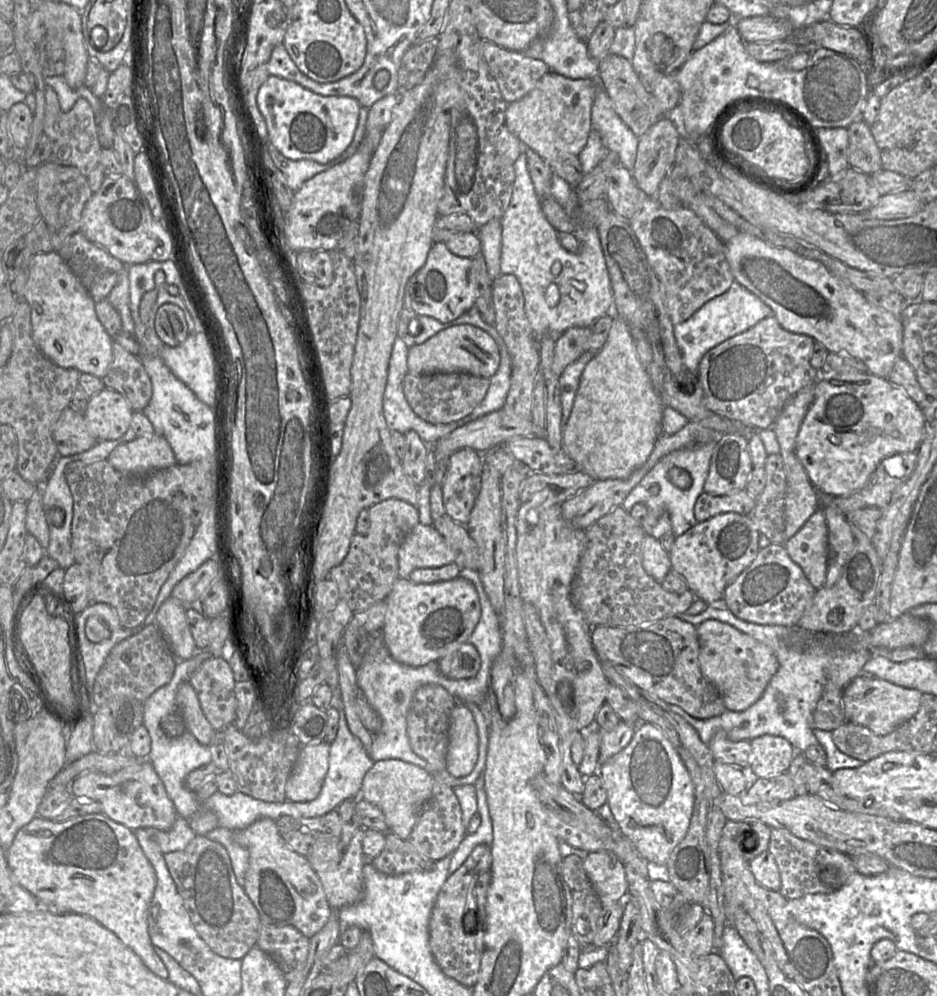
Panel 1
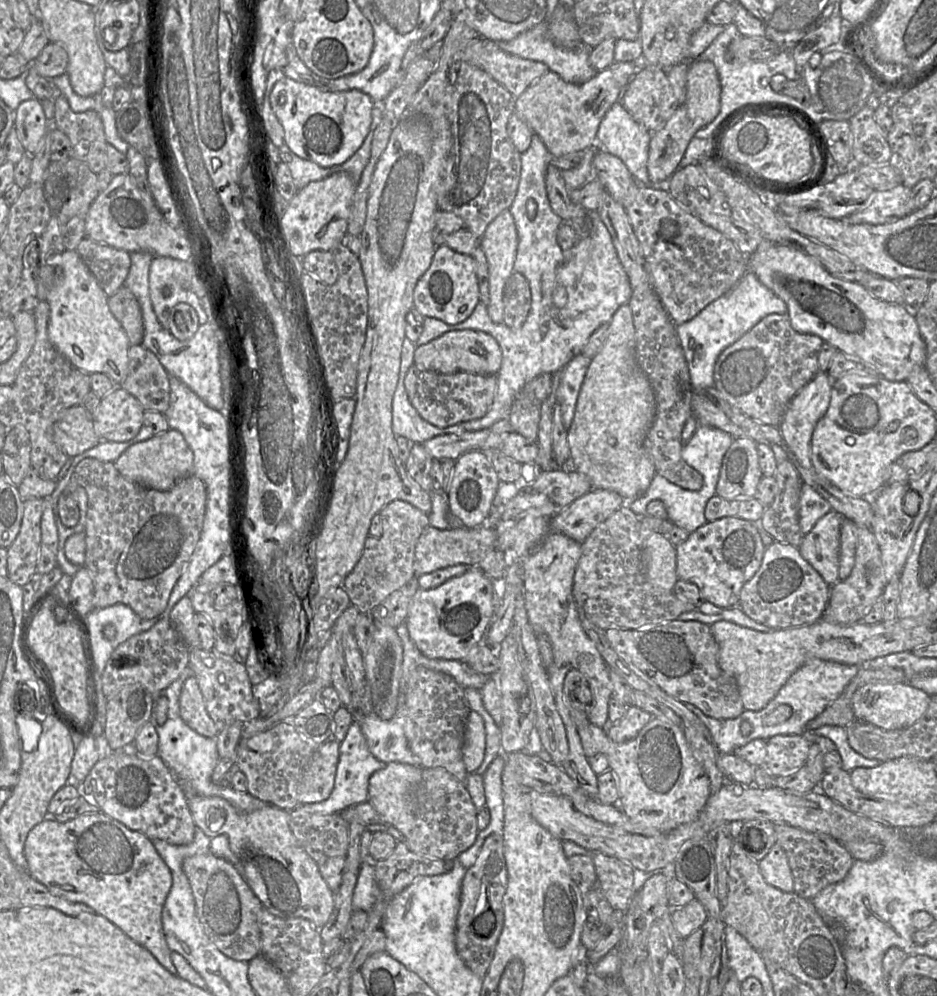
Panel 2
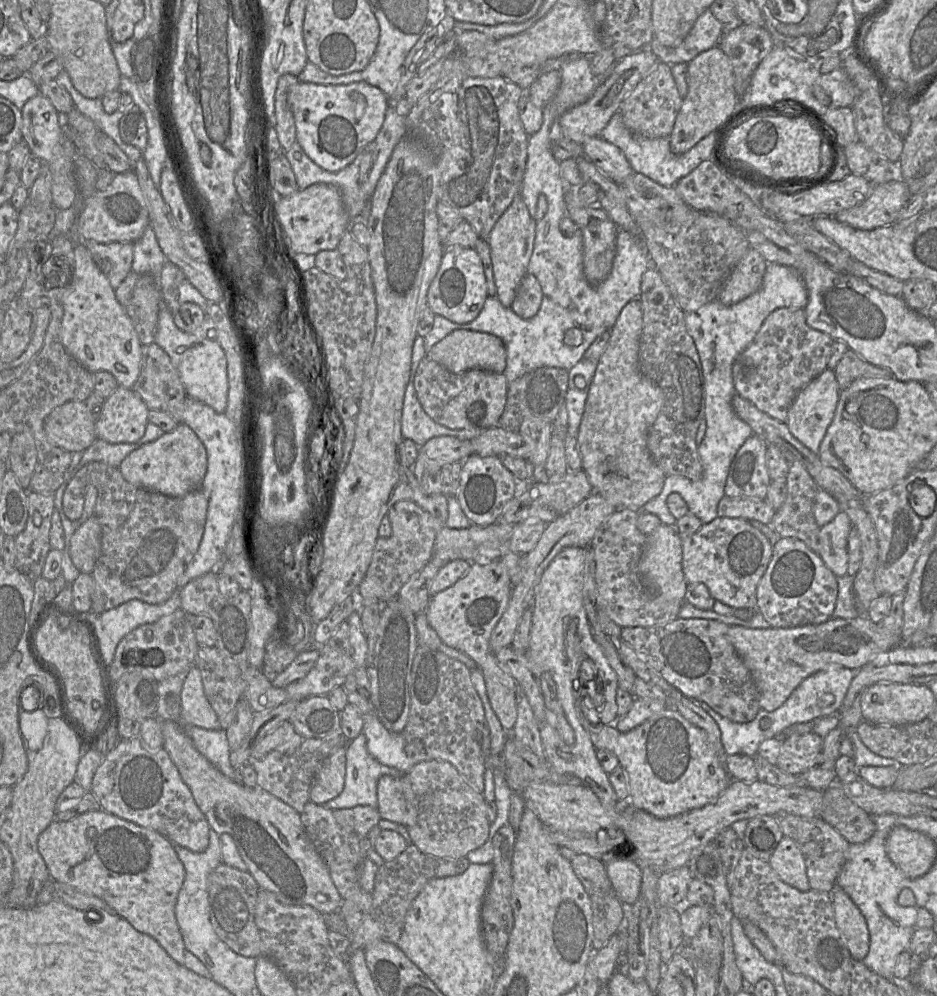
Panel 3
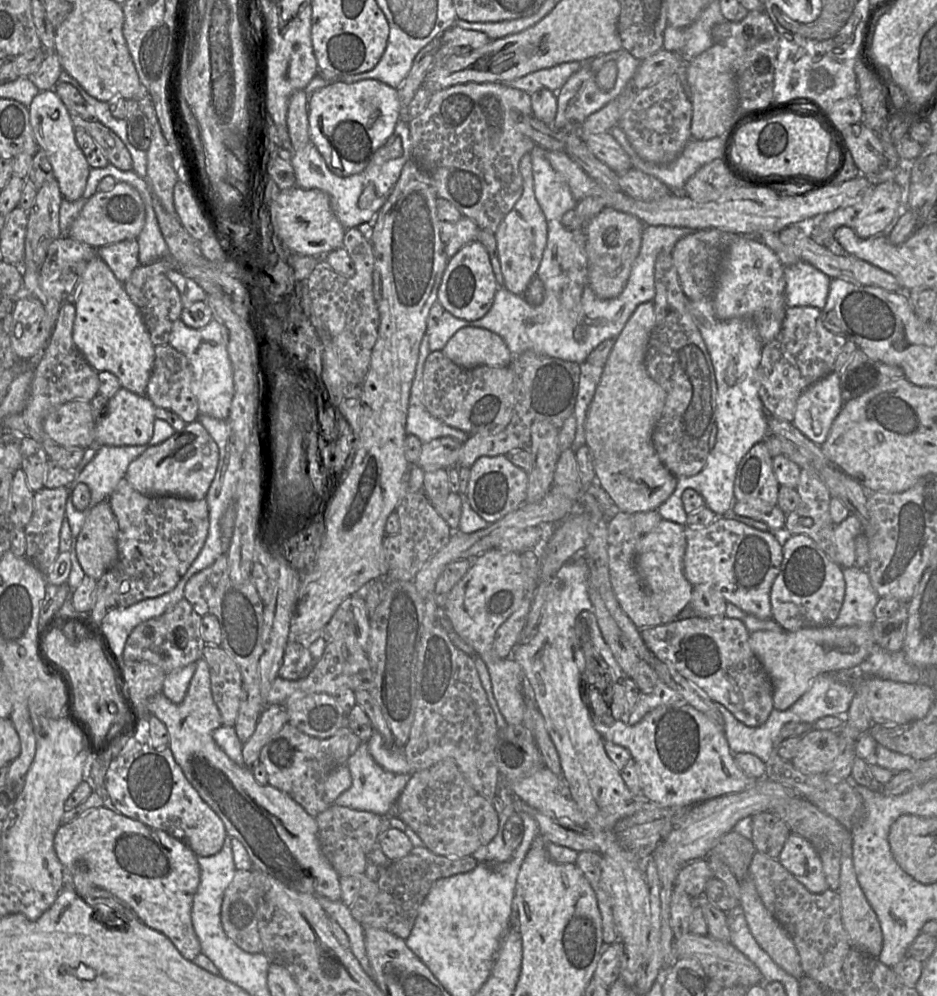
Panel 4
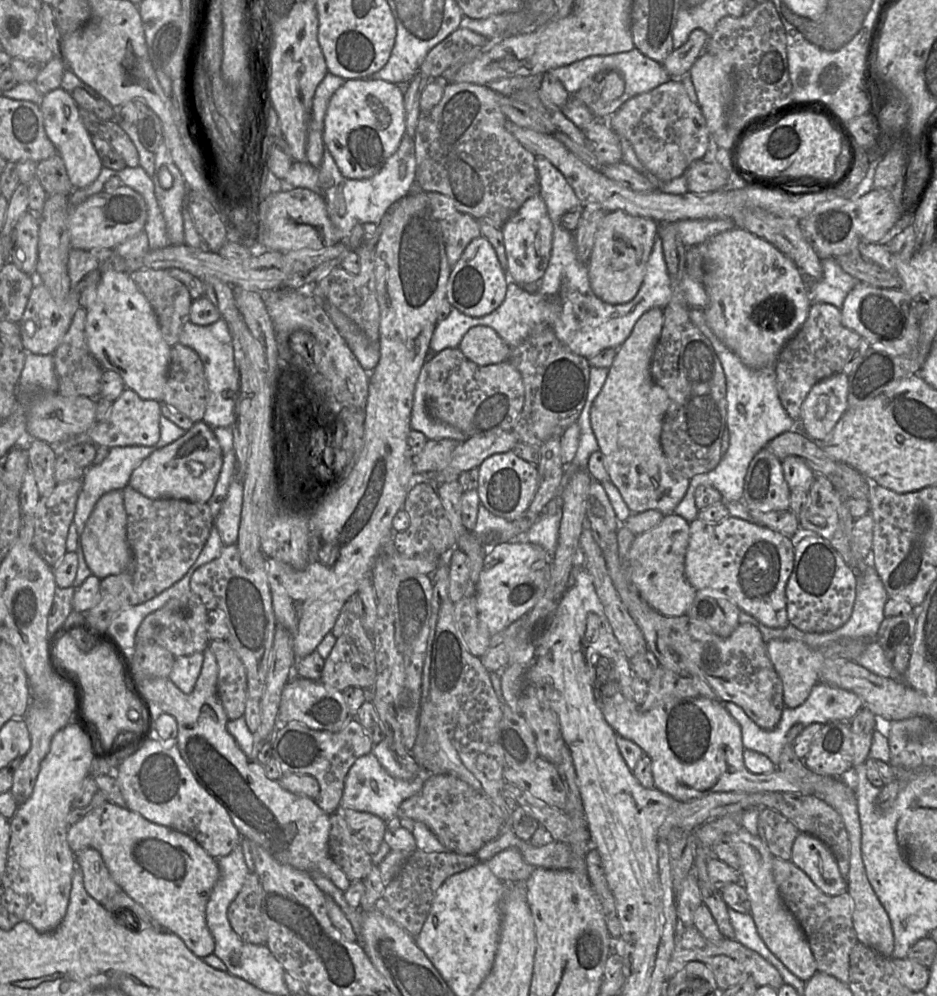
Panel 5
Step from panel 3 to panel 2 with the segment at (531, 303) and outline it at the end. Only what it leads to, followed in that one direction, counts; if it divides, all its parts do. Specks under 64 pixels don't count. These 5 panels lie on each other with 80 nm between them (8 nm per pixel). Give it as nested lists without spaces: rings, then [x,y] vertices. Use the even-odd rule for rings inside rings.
[[[512,273],[504,287],[503,302],[502,322],[511,329],[520,329],[531,309],[531,290],[525,276]]]

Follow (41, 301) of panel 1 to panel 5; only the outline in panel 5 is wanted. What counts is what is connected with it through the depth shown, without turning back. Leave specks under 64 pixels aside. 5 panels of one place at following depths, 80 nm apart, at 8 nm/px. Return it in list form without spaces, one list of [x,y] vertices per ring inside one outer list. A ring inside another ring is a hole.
[[[107,270],[102,274],[96,286],[85,288],[79,295],[80,305],[86,309],[86,342],[101,367],[120,374],[126,388],[135,391],[141,398],[161,402],[171,346],[163,339],[157,317],[144,294],[132,280],[130,273]]]

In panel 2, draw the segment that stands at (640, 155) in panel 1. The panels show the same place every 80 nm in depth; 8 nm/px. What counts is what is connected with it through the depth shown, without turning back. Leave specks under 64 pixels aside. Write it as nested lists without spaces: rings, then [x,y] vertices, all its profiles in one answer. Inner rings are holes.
[[[691,59],[687,76],[687,95],[682,105],[660,130],[652,134],[649,145],[647,171],[651,185],[665,183],[678,169],[689,143],[696,132],[711,123],[721,107],[721,85],[715,65],[704,59]]]

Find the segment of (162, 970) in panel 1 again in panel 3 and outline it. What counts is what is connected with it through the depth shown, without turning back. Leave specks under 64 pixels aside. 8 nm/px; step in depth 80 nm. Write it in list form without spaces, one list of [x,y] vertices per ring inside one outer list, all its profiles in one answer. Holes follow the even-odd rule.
[[[99,809],[66,822],[53,821],[39,835],[37,844],[51,880],[102,899],[133,928],[155,939],[175,962],[183,964],[187,950],[176,920],[175,906],[185,879],[185,870],[171,841],[152,829]]]

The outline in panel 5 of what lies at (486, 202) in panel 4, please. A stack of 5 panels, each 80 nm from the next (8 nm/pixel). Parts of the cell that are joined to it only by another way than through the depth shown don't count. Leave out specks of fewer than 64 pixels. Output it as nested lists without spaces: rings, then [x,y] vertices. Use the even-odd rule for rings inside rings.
[[[448,83],[441,100],[429,110],[421,111],[413,137],[416,157],[415,185],[417,188],[425,192],[433,191],[444,194],[452,199],[456,209],[460,213],[469,214],[478,221],[481,219],[489,219],[496,226],[502,226],[529,198],[540,195],[539,178],[535,166],[536,156],[528,151],[519,140],[507,130],[506,121],[508,119],[501,110],[501,97],[500,94],[486,85],[475,83]]]

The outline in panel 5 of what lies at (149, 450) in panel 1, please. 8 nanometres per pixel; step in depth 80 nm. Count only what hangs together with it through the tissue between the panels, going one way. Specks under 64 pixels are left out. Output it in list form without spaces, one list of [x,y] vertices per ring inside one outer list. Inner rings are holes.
[[[201,420],[195,422],[180,438],[146,457],[131,473],[129,486],[152,499],[175,498],[207,503],[213,494],[222,464],[222,449],[213,429]]]

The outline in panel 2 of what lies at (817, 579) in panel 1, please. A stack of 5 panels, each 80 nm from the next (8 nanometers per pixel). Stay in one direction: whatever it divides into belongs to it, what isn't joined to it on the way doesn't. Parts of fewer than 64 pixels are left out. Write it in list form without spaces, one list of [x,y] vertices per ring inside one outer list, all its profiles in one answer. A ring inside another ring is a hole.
[[[830,511],[804,535],[798,546],[801,556],[830,586],[839,579],[840,527],[843,518]]]

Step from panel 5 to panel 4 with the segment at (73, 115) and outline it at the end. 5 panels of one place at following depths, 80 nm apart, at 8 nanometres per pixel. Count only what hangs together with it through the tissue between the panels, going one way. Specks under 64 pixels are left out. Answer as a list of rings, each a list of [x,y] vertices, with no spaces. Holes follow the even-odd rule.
[[[53,89],[41,91],[28,107],[35,141],[52,165],[64,200],[75,201],[82,196],[91,167],[75,139],[75,126],[67,108]]]

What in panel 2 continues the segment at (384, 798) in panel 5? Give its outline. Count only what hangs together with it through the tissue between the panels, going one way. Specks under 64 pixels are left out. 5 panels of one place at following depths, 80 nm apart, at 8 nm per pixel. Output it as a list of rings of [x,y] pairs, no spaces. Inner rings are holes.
[[[352,722],[348,729],[344,739],[339,745],[339,760],[337,764],[337,771],[335,776],[334,788],[328,799],[313,803],[313,804],[301,804],[295,811],[304,811],[310,814],[329,815],[340,813],[349,807],[368,802],[368,786],[369,778],[371,775],[385,768],[386,763],[377,760],[369,751],[365,736],[358,724],[358,722]]]

